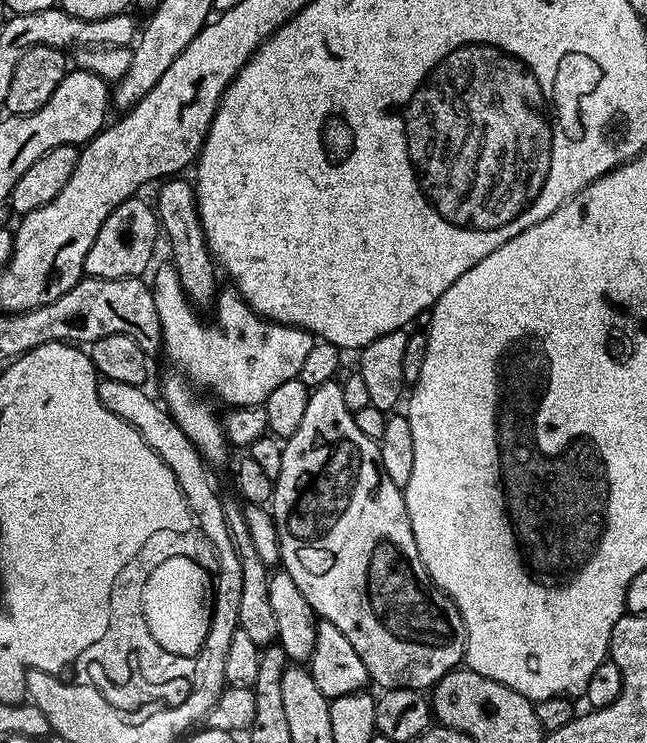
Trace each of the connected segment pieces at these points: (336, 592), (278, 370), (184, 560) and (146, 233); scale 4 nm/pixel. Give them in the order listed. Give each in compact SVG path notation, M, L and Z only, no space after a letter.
M336 380L326 382L322 386L311 389L306 402L306 415L294 430L292 436L283 441L284 453L282 454L282 474L274 482L270 511L272 521L276 524L278 538L280 539L280 564L283 571L294 578L298 590L306 594L306 602L316 611L317 617L326 622L334 622L342 634L358 650L358 658L362 658L366 666L371 683L381 684L381 689L389 688L415 688L417 690L428 690L436 685L447 672L452 671L465 659L464 643L466 642L466 630L462 622L462 614L453 600L432 583L426 566L422 566L422 558L418 554L418 546L414 542L414 530L406 510L404 493L382 470L380 465L380 445L375 440L366 438L362 430L358 430L356 418L353 412L346 410L346 402L342 402L342 390Z
M165 262L158 268L155 269L156 277L150 280L150 287L162 326L163 355L168 355L198 387L213 392L224 406L241 408L263 404L282 382L299 377L314 343L311 332L257 316L245 300L231 291L221 291L215 297L216 317L212 324L203 324L196 317L199 316L197 309L188 301L175 267Z
M172 552L172 556L164 556L160 564L152 564L152 572L144 576L144 585L140 587L140 616L144 616L145 629L158 646L178 657L199 655L212 621L213 589L210 587L210 572L190 557L188 552Z
M141 198L122 202L112 211L110 218L102 222L90 254L86 254L84 276L94 280L126 280L140 278L148 267L151 269L152 255L156 252L156 236L161 235L160 222L156 219L156 209Z

